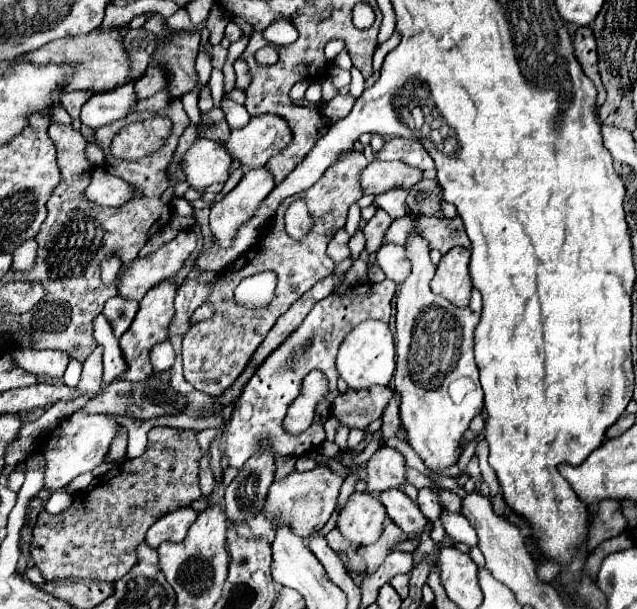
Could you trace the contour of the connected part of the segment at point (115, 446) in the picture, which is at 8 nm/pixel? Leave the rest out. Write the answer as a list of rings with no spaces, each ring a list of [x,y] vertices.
[[[119,425],[119,427],[121,429],[117,429],[117,437],[113,439],[105,461],[117,461],[117,459],[125,457],[125,453],[127,453],[127,429],[123,425]]]

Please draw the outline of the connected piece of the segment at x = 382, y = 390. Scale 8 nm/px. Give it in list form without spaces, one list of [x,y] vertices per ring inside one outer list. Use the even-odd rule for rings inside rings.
[[[363,387],[339,393],[331,403],[331,415],[349,427],[365,429],[383,415],[385,405],[393,397],[389,387]]]

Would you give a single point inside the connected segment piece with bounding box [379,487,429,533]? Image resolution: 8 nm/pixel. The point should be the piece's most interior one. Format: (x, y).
(404, 513)

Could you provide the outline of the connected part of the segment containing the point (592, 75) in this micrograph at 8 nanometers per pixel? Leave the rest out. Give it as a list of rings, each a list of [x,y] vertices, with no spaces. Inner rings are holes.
[[[579,27],[573,39],[573,47],[575,47],[575,57],[583,69],[583,73],[595,83],[597,87],[597,105],[603,105],[605,101],[605,87],[601,83],[601,75],[599,75],[599,67],[597,67],[597,51],[595,51],[595,37],[593,31],[589,27]]]

